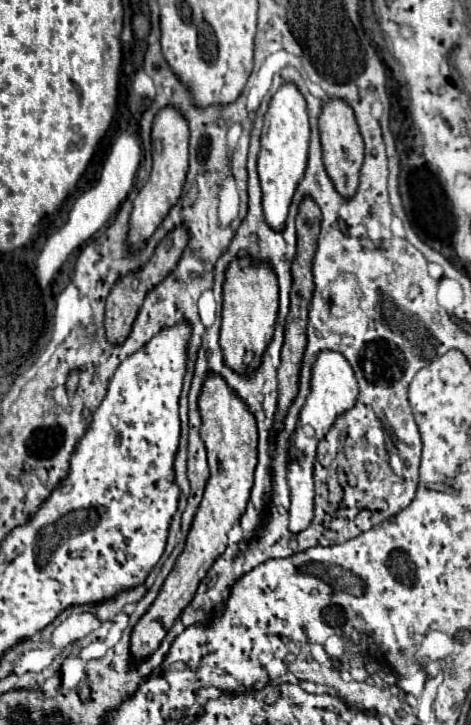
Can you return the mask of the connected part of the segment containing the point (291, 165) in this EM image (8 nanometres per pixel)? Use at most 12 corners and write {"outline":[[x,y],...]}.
{"outline":[[292,83],[272,97],[258,157],[264,219],[286,227],[310,123]]}

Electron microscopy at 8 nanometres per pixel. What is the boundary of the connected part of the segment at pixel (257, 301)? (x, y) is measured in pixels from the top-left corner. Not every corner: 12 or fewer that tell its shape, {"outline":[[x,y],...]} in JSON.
{"outline":[[252,259],[230,263],[220,347],[226,367],[262,363],[278,281]]}

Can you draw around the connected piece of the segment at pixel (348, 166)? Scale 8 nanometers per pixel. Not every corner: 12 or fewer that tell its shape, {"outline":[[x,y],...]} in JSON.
{"outline":[[330,99],[320,115],[322,159],[352,199],[364,161],[354,111]]}

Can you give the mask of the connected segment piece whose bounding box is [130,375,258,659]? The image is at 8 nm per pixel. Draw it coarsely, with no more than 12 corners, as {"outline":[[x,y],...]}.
{"outline":[[222,377],[200,395],[210,479],[186,547],[130,635],[152,655],[228,547],[256,467],[256,421]]}

